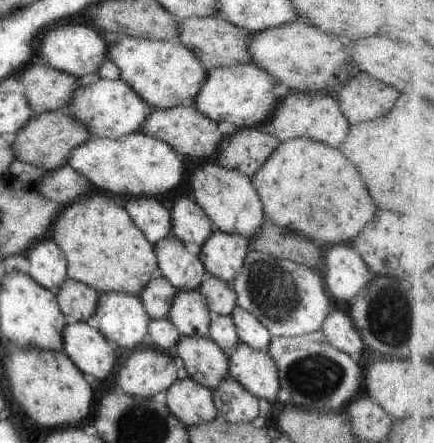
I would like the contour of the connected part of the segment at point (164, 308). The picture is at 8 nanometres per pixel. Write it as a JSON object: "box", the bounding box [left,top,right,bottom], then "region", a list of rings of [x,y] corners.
{"box":[138,275,177,319],"region":[[[158,275],[149,280],[149,284],[139,292],[138,297],[151,319],[161,319],[169,314],[177,292],[169,280]]]}

